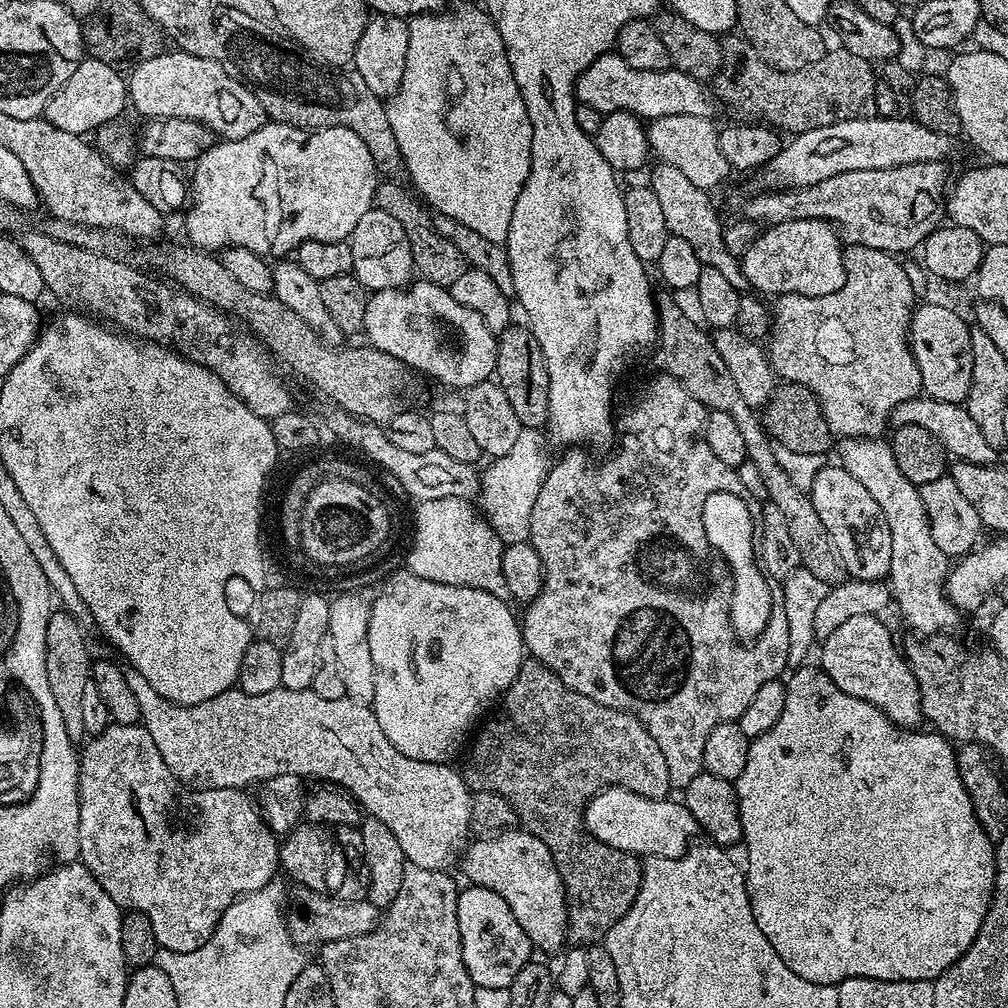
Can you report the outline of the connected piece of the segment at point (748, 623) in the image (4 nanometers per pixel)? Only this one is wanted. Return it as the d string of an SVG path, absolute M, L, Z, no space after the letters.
M715 491L707 496L702 510L703 529L713 551L727 564L732 574L731 626L737 639L750 642L760 636L774 607L771 583L756 561L756 522L743 497Z

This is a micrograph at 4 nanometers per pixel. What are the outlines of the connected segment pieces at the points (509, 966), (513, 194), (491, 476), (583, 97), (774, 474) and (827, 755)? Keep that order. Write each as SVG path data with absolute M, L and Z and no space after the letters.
M475 886L465 889L458 898L458 934L462 934L462 962L466 962L466 970L477 988L508 988L514 982L514 974L518 974L518 970L529 963L531 956L528 955L533 955L534 952L532 943L526 938L526 930L522 930L518 918L514 918L514 910L510 910L510 906L506 906L506 902L502 902L494 890Z
M456 4L452 9L450 8L438 12L423 12L421 16L413 16L408 20L410 46L406 46L406 70L402 74L402 82L398 86L398 90L386 104L390 130L394 130L394 139L398 141L403 171L405 173L408 171L408 176L412 179L413 184L411 187L418 193L419 199L433 213L457 220L462 226L474 230L474 234L482 234L482 238L490 238L490 242L504 244L510 230L510 214L514 214L514 202L518 202L518 194L522 194L522 186L530 174L530 162L532 161L530 118L526 114L526 106L522 102L518 82L514 82L514 74L510 70L502 34L498 34L488 13L484 11L483 7L476 5L475 8L472 4Z
M523 432L512 450L489 461L480 474L478 501L481 513L504 544L528 541L531 511L550 467L547 448L528 442L528 436Z
M615 51L605 52L576 79L574 96L586 106L605 114L628 111L644 122L666 118L670 114L690 114L691 116L715 117L718 101L713 89L705 81L696 80L690 74L676 68L658 70L634 70Z
M662 288L655 293L657 318L657 343L662 356L665 373L675 378L683 388L701 402L709 411L730 413L737 423L741 437L745 441L748 460L761 472L762 482L768 494L768 500L778 508L785 519L787 531L797 547L801 567L810 571L817 580L829 587L836 587L847 580L848 575L836 553L826 526L814 509L811 495L803 488L794 485L790 476L774 455L775 445L763 427L763 421L757 411L743 400L735 385L730 370L726 369L722 356L712 342L711 335L684 312L674 300L671 291Z
M800 666L786 680L786 706L778 722L761 736L751 737L746 754L746 766L734 782L740 807L740 821L744 838L742 848L748 851L748 864L744 885L748 887L748 901L758 922L758 930L766 934L766 942L774 946L778 958L790 966L798 978L815 984L839 986L846 978L871 980L931 980L935 982L943 972L978 938L978 930L988 913L992 892L996 889L996 849L994 841L982 830L962 786L958 774L953 745L935 730L920 732L910 728L897 728L896 723L878 706L838 690L836 683L819 667Z

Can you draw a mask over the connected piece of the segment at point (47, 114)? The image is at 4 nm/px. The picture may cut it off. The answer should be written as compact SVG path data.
M85 58L62 82L60 89L46 102L42 113L43 119L50 122L50 126L58 126L58 130L66 130L66 134L87 137L95 133L103 124L111 124L119 121L124 112L124 107L129 107L128 81L122 75L121 69L115 64L98 62L91 58Z

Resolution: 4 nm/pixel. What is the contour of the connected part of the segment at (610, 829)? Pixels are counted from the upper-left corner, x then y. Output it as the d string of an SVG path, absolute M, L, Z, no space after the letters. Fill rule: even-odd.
M604 788L589 800L584 807L584 826L598 842L641 858L678 858L698 836L696 819L682 802L675 804L672 798L646 798L625 788Z

